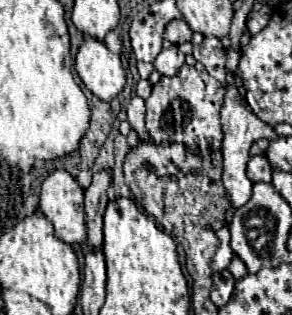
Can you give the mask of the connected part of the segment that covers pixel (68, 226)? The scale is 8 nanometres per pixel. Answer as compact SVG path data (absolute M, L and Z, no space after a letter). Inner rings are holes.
M55 170L41 184L41 212L53 222L59 240L75 246L87 240L83 188L65 170Z

